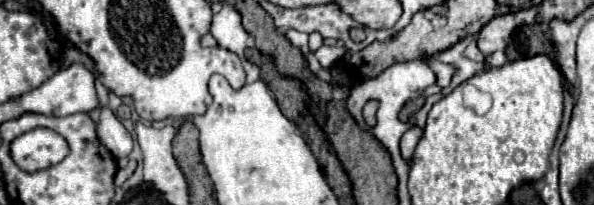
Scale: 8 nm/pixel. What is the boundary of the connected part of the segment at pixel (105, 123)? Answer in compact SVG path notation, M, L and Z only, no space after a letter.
M104 107L102 121L98 121L98 139L116 159L128 157L128 153L132 151L130 133L124 129L124 125L114 117L114 113L108 107Z

